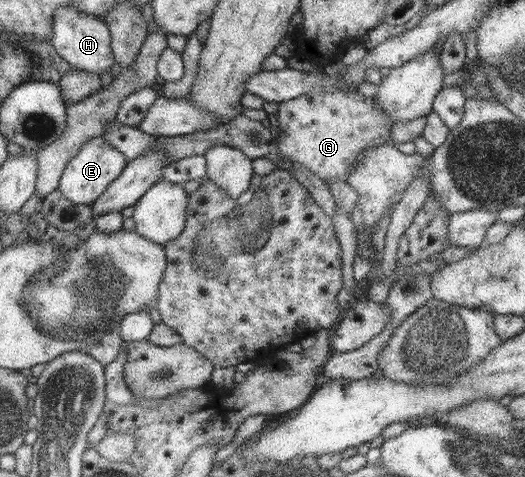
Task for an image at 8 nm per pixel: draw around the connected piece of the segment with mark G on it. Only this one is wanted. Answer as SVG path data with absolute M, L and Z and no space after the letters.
M346 90L303 94L279 103L275 115L281 131L279 142L275 141L275 144L284 158L282 166L287 161L298 162L327 184L329 181L346 181L350 166L362 150L388 143L393 124L383 110L375 108L371 98Z

